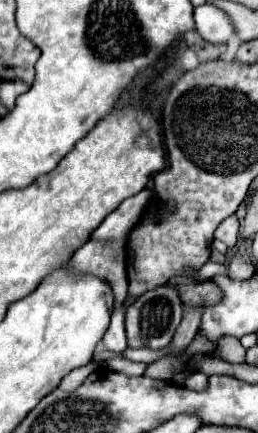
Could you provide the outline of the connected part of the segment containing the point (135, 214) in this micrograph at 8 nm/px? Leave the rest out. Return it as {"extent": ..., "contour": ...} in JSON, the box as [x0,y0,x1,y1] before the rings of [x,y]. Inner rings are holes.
{"extent":[72,190,152,306],"contour":[[[142,190],[136,196],[126,198],[94,232],[92,238],[74,252],[72,258],[72,268],[78,272],[90,272],[90,274],[98,274],[100,278],[106,278],[114,290],[114,306],[124,306],[126,296],[128,296],[128,276],[126,276],[126,258],[124,258],[124,242],[126,242],[126,234],[136,226],[136,222],[140,222],[142,212],[146,210],[148,202],[152,198],[152,190]]]}

